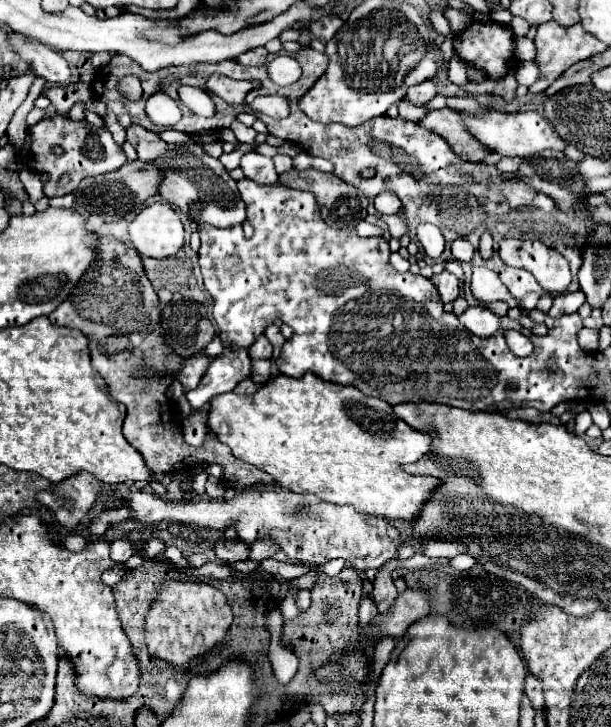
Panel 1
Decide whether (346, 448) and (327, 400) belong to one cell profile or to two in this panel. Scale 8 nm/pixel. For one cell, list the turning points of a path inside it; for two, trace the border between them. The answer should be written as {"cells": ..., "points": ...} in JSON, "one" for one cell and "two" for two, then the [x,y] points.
{"cells":"one","points":[[343,421]]}

